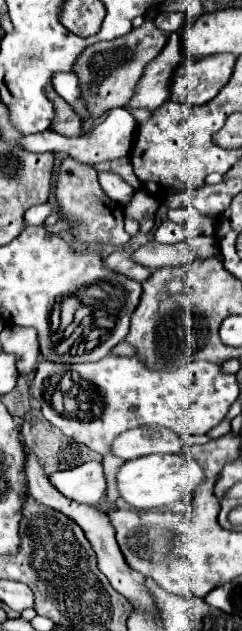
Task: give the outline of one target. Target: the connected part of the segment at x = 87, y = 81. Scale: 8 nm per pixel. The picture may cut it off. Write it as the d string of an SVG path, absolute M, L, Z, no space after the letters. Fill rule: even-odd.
M147 18L143 26L133 28L125 36L119 36L109 42L95 42L83 50L83 54L73 66L73 72L79 78L81 98L85 100L85 108L89 110L91 118L99 118L103 112L125 106L129 96L133 96L133 88L147 60L153 60L161 52L165 40L167 36L153 24L151 18Z

